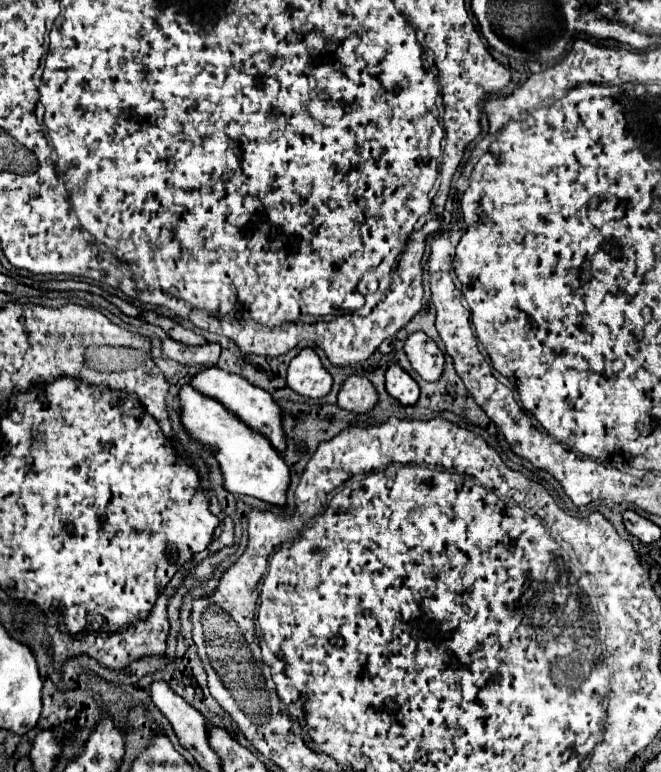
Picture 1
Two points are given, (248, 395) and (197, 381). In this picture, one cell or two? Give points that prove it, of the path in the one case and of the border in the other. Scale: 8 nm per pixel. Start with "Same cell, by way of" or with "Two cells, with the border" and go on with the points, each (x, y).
Same cell, by way of (223, 389)

